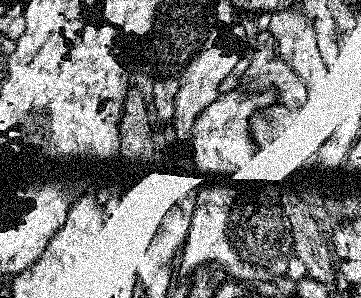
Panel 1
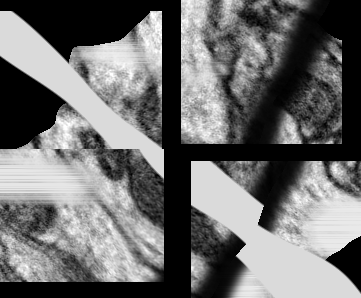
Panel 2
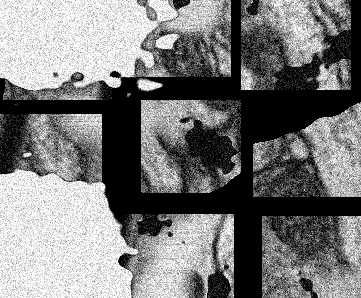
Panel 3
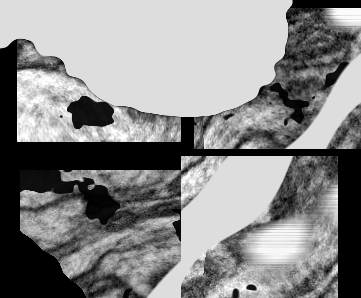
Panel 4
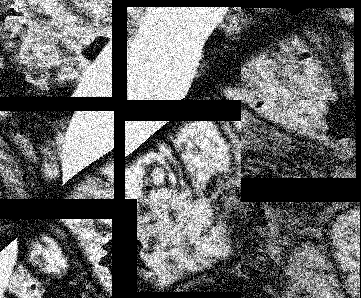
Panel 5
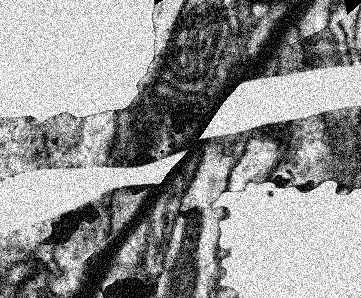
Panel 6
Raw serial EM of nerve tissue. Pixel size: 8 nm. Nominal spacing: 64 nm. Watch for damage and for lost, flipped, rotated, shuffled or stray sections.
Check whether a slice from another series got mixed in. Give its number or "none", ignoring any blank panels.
5

